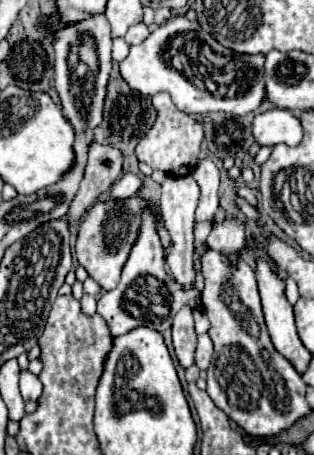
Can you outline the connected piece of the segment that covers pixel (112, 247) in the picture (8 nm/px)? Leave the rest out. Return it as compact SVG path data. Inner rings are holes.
M131 196L127 200L97 202L81 222L81 228L77 234L77 244L75 244L75 256L77 256L79 264L87 270L87 274L103 290L113 290L119 282L119 274L125 264L125 258L129 256L129 250L137 238L143 206L151 206L151 210L159 216L159 208L153 202L141 200L139 196Z

